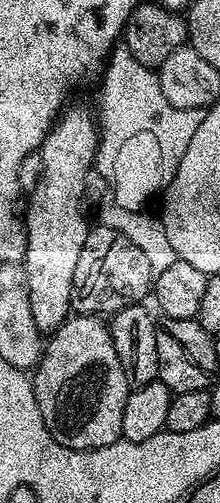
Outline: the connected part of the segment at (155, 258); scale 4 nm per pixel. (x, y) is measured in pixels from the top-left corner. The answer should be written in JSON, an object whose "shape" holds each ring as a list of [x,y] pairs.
{"shape":[[[125,47],[111,50],[111,56],[107,58],[101,74],[102,81],[103,98],[99,101],[100,109],[97,109],[97,124],[101,136],[93,169],[106,179],[111,192],[108,192],[107,200],[103,202],[98,220],[125,235],[125,239],[132,241],[136,247],[141,247],[145,259],[149,259],[152,274],[158,275],[165,271],[165,267],[173,267],[177,260],[173,246],[169,244],[163,222],[156,214],[154,217],[151,213],[130,209],[115,194],[115,188],[119,185],[119,173],[115,170],[115,165],[123,165],[126,161],[131,165],[143,165],[139,169],[139,193],[143,197],[151,197],[156,192],[156,196],[161,189],[159,169],[163,172],[164,182],[175,178],[181,159],[185,159],[189,142],[193,140],[197,127],[201,127],[204,110],[173,107],[173,103],[169,103],[169,99],[161,95],[158,72],[137,63],[137,59],[133,59],[133,55]]]}

